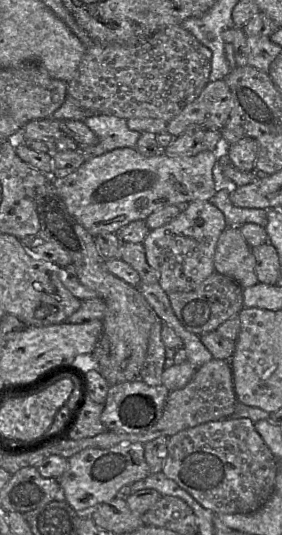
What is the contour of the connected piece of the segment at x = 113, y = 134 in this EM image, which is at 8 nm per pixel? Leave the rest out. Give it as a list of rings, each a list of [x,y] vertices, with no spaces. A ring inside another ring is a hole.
[[[92,115],[85,118],[83,120],[84,124],[88,128],[90,128],[92,132],[98,137],[98,143],[93,146],[79,146],[78,150],[83,154],[86,159],[86,157],[102,155],[116,148],[134,148],[141,135],[141,132],[129,129],[126,121],[127,120],[123,118],[119,118],[113,115]]]

